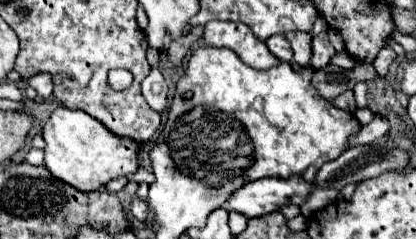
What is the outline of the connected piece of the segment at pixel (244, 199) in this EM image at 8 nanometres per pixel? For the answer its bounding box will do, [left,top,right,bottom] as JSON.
[225,175,315,219]

